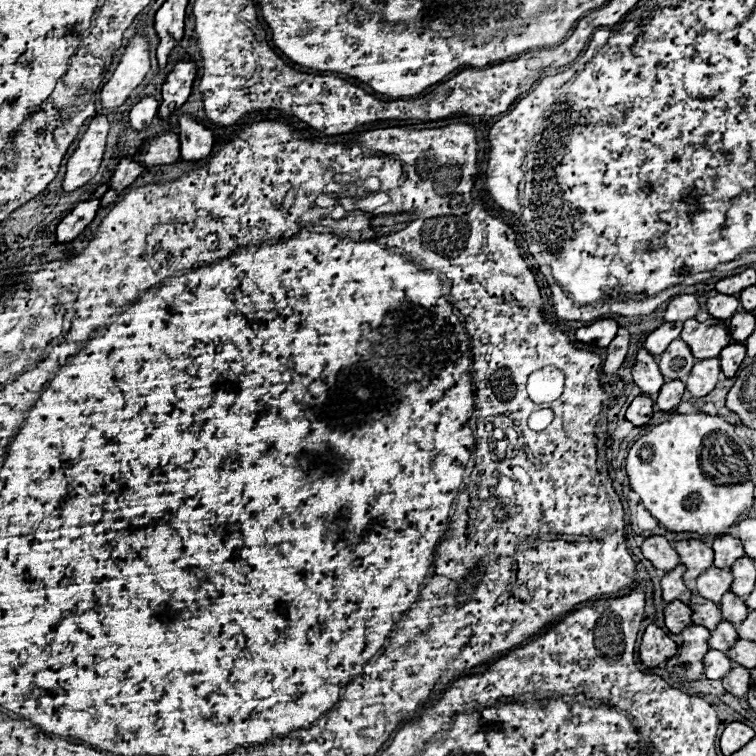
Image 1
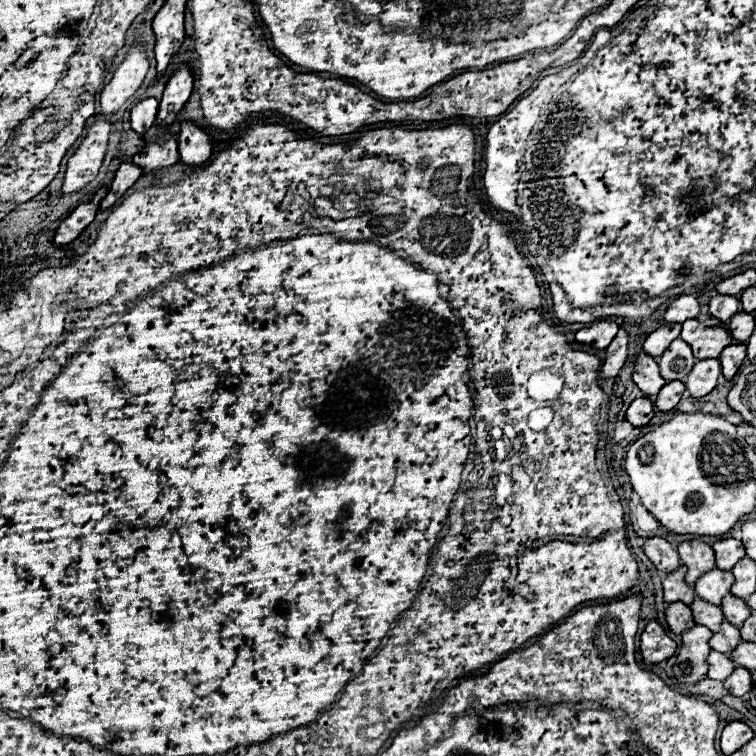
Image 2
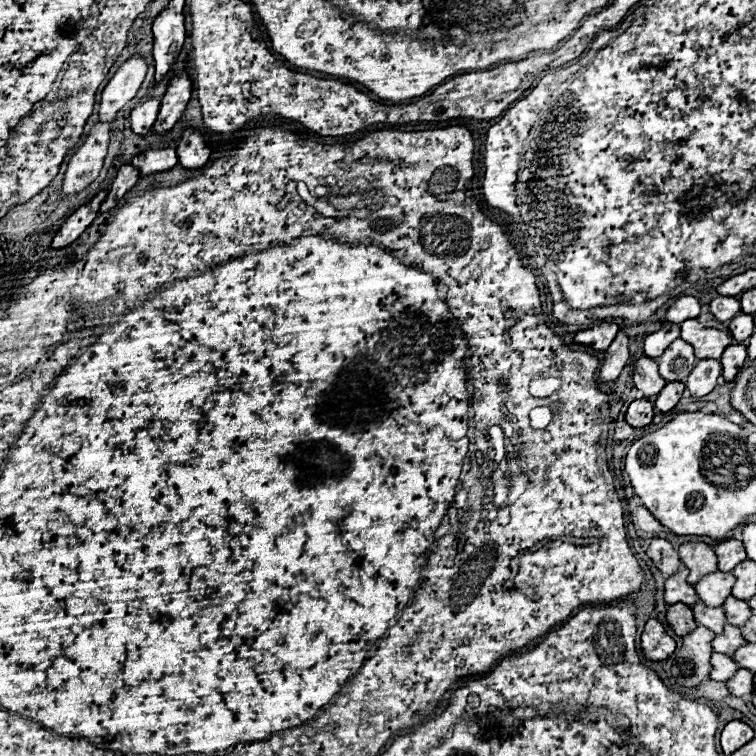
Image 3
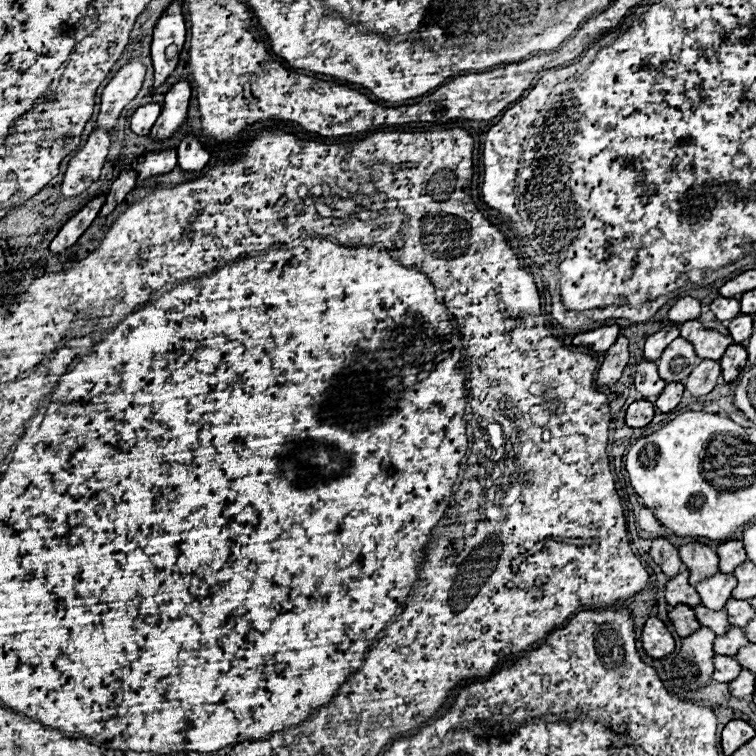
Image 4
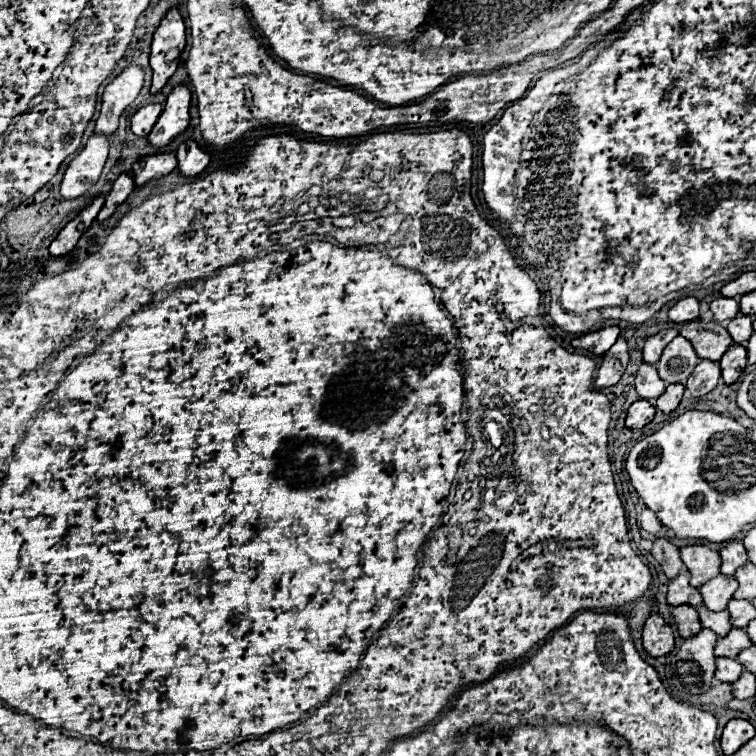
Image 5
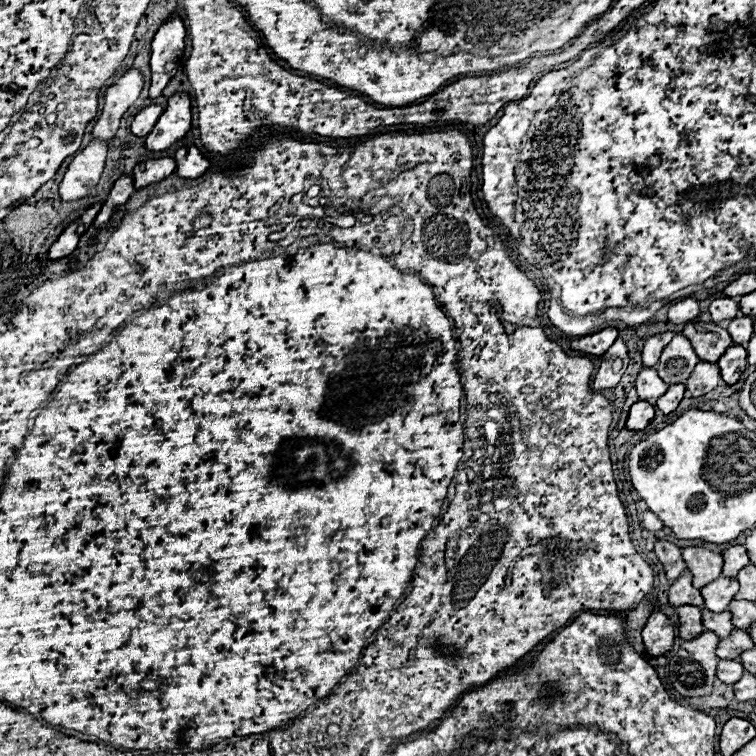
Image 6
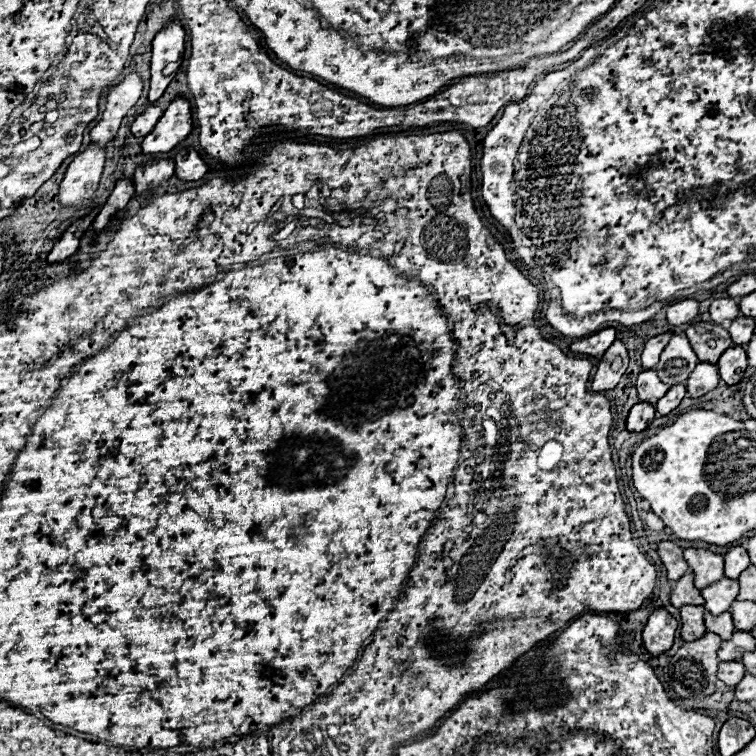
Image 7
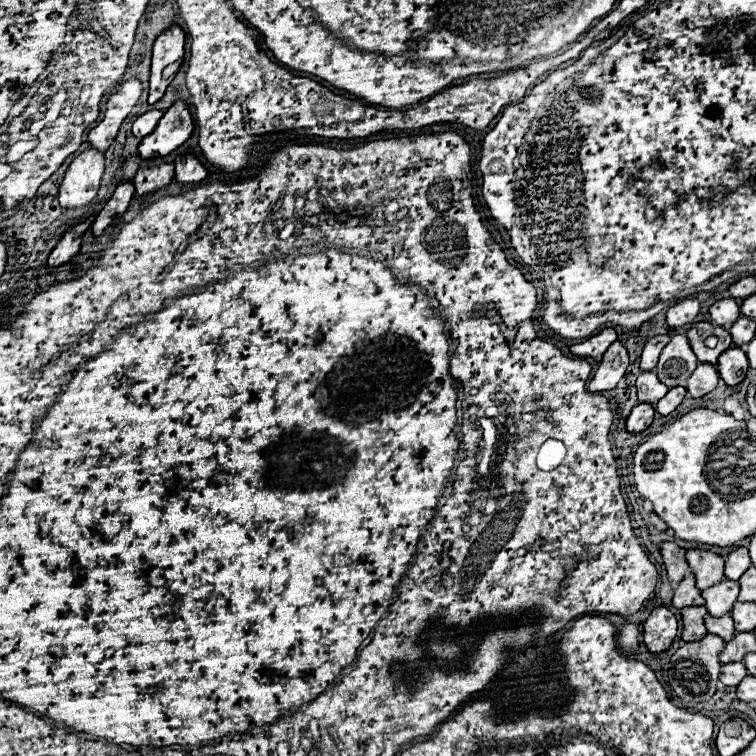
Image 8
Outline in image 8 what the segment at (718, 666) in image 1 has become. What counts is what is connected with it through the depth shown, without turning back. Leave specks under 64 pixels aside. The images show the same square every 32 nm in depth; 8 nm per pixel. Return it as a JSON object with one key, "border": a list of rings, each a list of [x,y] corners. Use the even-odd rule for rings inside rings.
{"border":[[[728,662],[720,666],[720,682],[726,686],[738,686],[740,678],[744,678],[746,666],[742,662]]]}

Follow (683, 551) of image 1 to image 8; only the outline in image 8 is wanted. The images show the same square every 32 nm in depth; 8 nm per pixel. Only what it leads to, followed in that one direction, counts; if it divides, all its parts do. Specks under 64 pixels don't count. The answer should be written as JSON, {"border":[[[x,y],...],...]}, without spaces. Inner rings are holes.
{"border":[[[686,550],[686,560],[696,576],[696,586],[706,590],[724,578],[724,558],[706,550]]]}

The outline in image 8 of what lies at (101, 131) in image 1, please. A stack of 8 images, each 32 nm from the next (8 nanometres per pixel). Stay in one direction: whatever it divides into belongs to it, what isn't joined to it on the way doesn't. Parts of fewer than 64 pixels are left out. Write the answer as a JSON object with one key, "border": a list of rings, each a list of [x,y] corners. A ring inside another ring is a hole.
{"border":[[[88,148],[68,166],[60,184],[60,206],[82,208],[94,200],[104,172],[104,152]]]}

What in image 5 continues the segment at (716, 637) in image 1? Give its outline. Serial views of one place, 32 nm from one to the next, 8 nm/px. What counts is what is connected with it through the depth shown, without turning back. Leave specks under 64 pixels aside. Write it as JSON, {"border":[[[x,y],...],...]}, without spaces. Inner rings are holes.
{"border":[[[732,628],[724,638],[718,638],[718,640],[716,640],[714,654],[724,654],[726,658],[736,658],[736,654],[738,654],[744,646],[752,646],[752,642],[748,640],[746,632],[740,630],[740,628]]]}

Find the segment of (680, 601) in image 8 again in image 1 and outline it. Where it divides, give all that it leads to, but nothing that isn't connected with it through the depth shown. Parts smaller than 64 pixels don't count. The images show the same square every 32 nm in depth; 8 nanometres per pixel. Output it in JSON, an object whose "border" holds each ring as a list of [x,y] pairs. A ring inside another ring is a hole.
{"border":[[[678,564],[674,570],[670,570],[662,576],[662,598],[666,602],[672,602],[672,600],[684,600],[686,604],[690,602],[692,592],[684,586],[682,574],[684,574],[684,566]]]}

